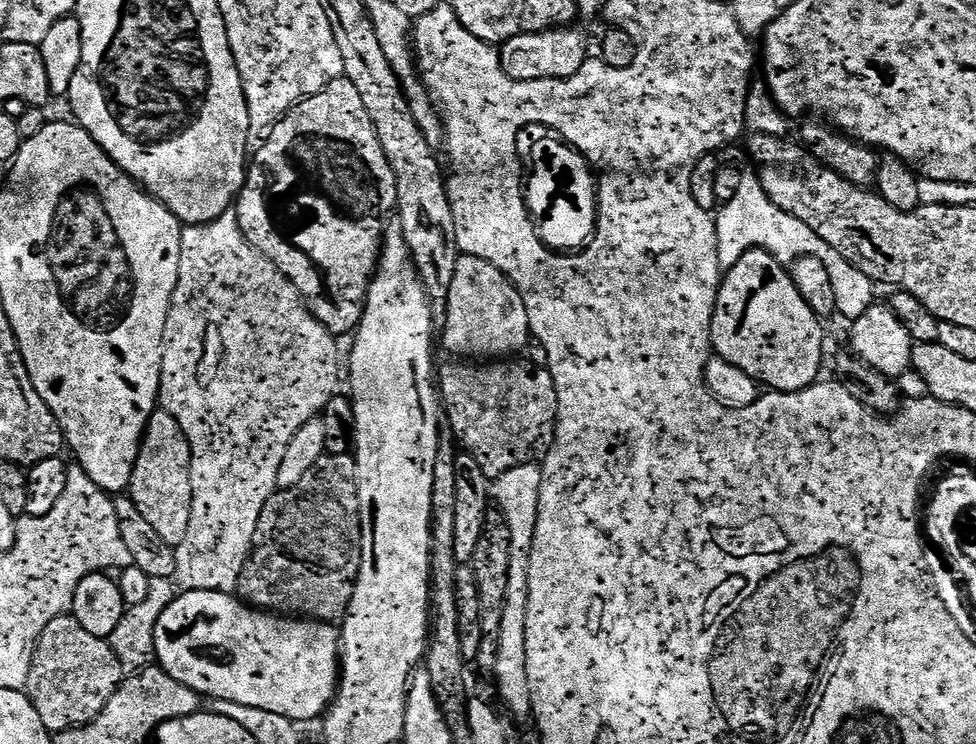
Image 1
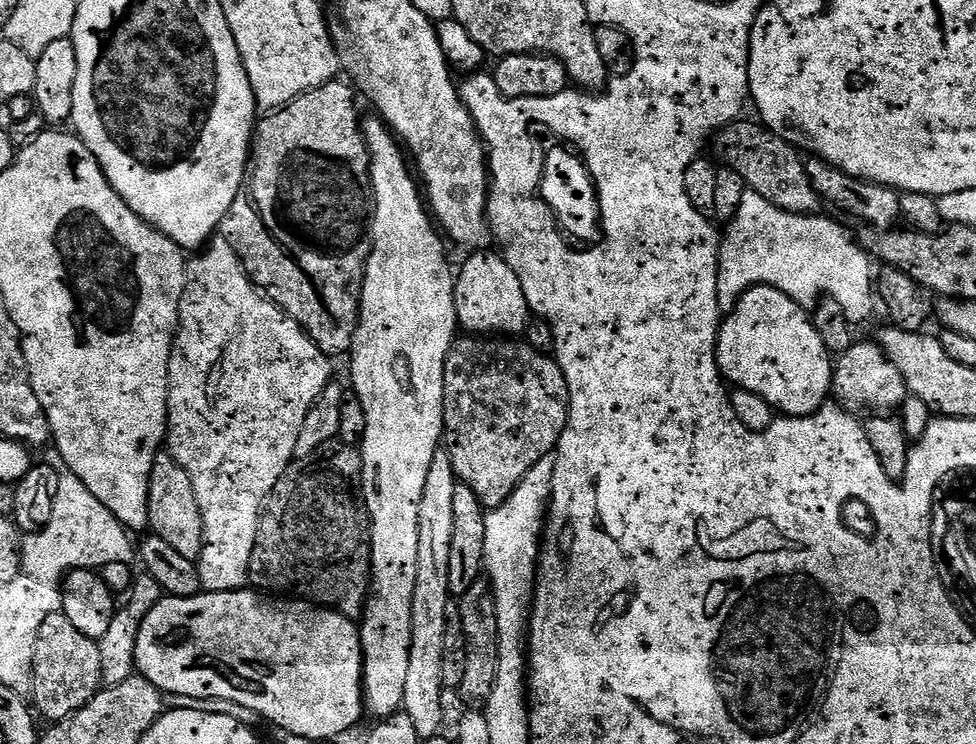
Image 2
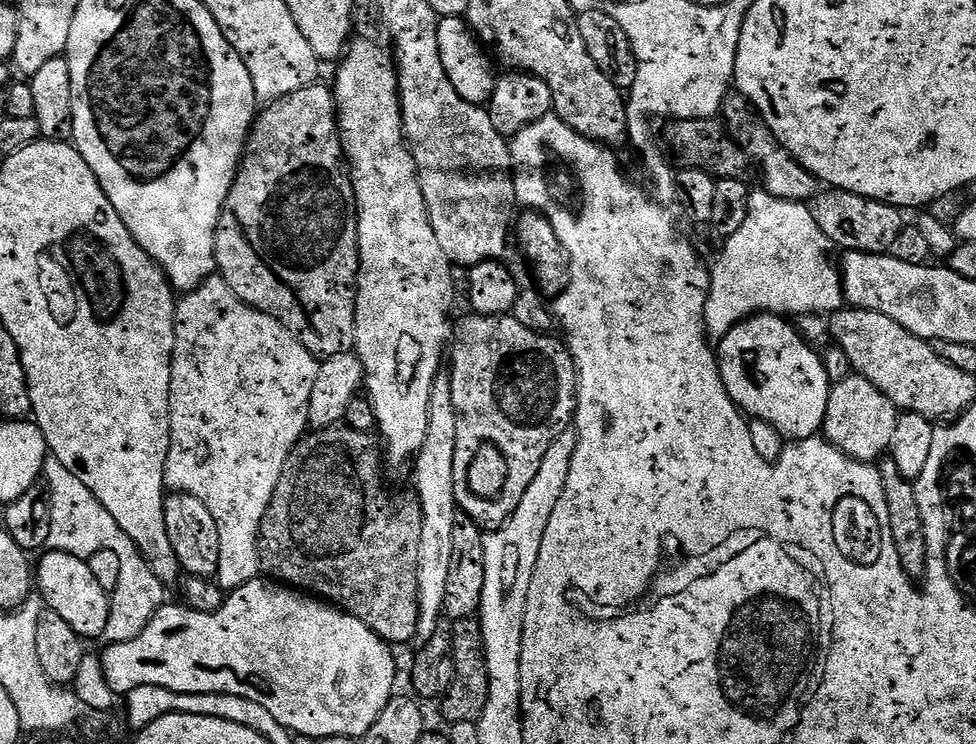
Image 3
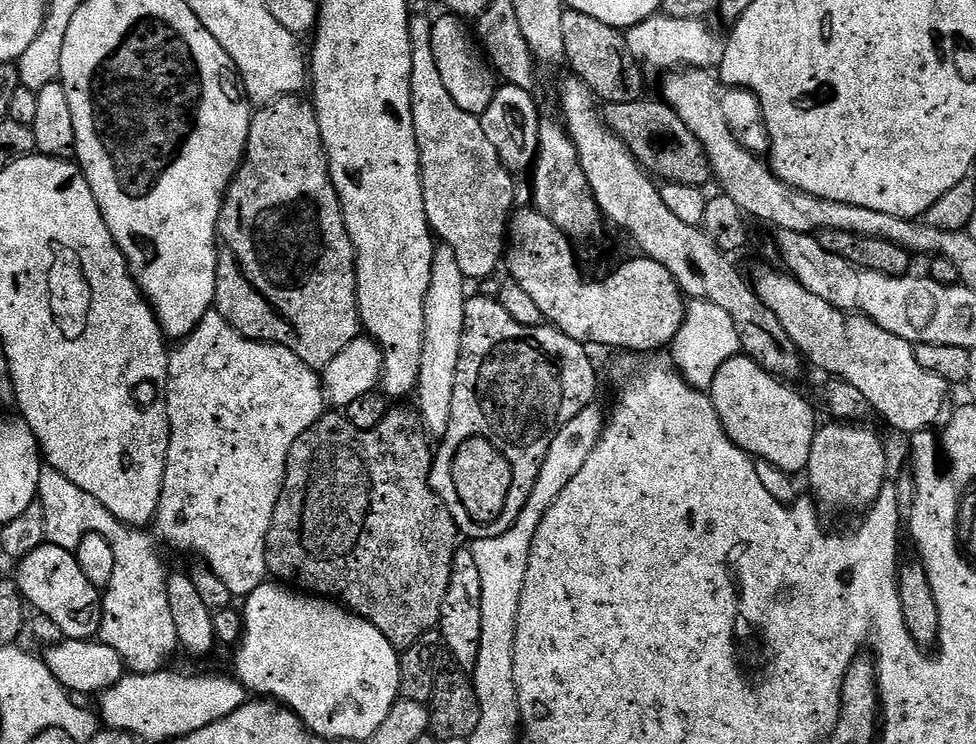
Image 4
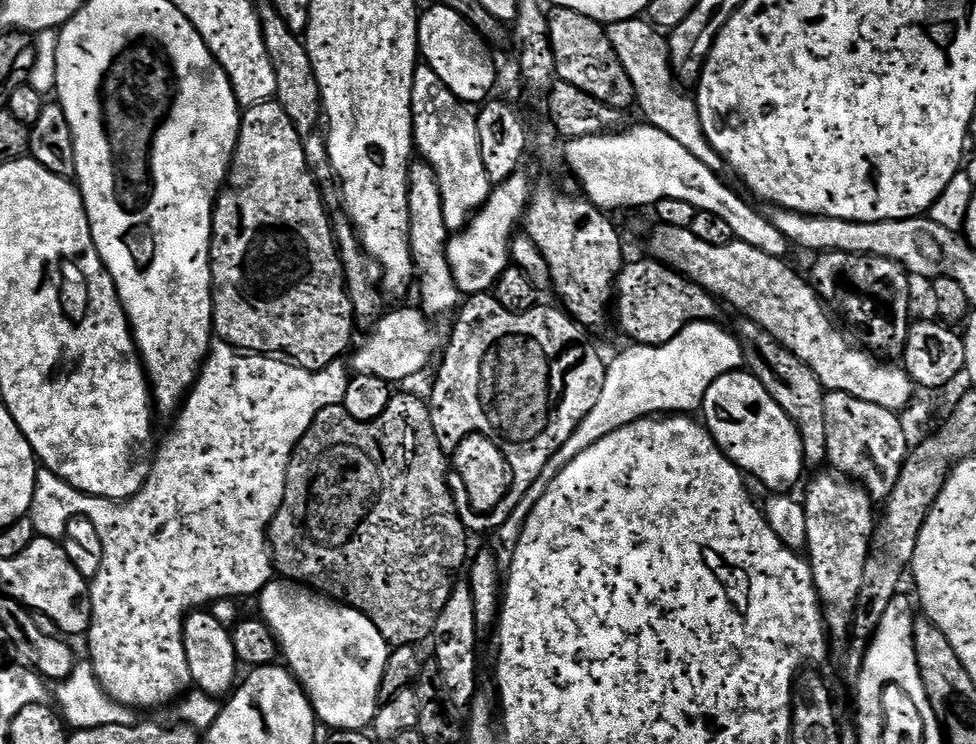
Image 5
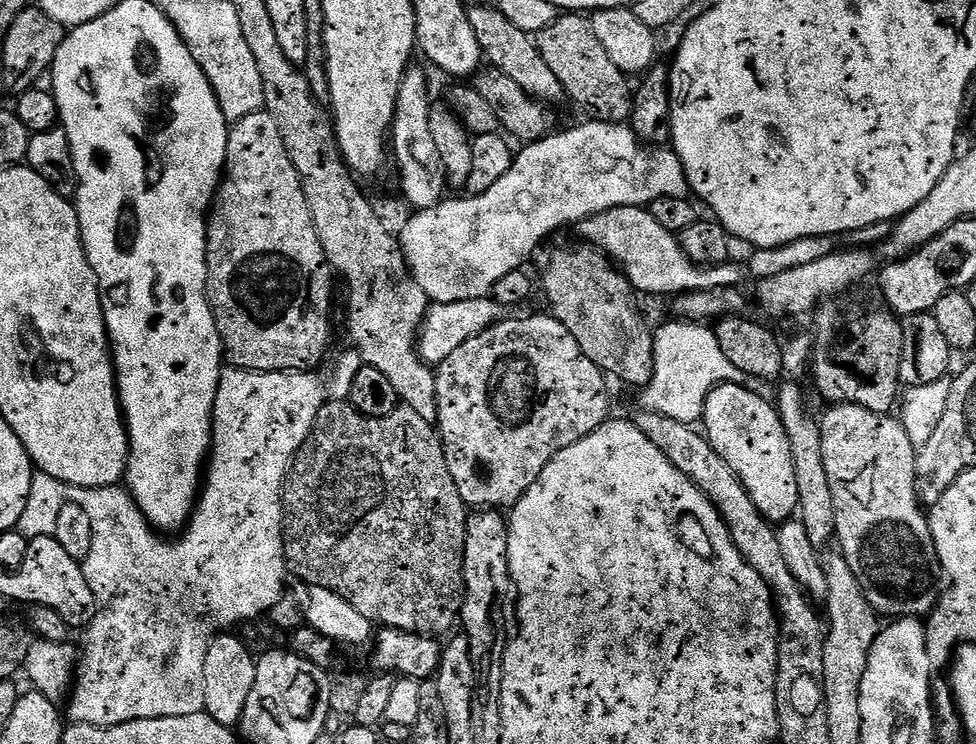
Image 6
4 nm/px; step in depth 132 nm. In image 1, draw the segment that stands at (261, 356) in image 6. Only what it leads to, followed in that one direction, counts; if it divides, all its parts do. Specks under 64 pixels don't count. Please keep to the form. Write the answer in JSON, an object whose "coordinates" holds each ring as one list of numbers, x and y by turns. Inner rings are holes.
{"coordinates":[[340,76,318,94,307,96,300,103,295,104,271,128,267,136,268,141,257,152,255,149,254,163,248,169,248,179,245,180,244,188,234,205,240,229,246,234,248,241,296,287,298,294,314,314,314,318,318,318,318,322,322,322,326,330,330,330,337,338,351,337,359,328,364,305,368,303,368,291,372,285,372,278,376,274,376,265,380,263,380,249,384,247,384,238,390,228,388,215,391,212,393,215,397,211,394,170,390,170,390,162,386,162,386,150,382,150,382,142,378,142,378,130,374,130,374,122,370,122,370,114,366,110,366,105,362,103,354,82]]}

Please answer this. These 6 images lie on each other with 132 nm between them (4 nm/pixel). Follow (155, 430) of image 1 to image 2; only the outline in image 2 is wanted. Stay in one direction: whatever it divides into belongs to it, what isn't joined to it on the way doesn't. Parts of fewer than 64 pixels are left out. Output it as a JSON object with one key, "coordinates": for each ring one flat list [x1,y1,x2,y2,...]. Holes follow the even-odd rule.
{"coordinates":[[171,454,156,457,150,476,150,498,148,499,148,525,158,538,164,539,178,550,179,554,192,561,199,561,204,549,204,519,194,494,194,482]]}

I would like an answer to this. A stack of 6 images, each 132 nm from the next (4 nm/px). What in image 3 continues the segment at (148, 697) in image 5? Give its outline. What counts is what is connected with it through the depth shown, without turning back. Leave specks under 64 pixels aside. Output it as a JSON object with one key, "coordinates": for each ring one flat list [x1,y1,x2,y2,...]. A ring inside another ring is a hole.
{"coordinates":[[213,274,202,281,192,292,185,292,179,297,176,305,176,341,172,355,172,373,170,374,170,450,166,458,164,471,165,485,172,492,187,492,189,496,198,498,216,516,216,525,220,535,220,574,218,584,224,590,240,588,248,580,255,580,261,575,260,566,260,527,262,518,274,498,274,490,284,473,286,458,290,458,292,448,304,439,309,431,308,407,317,381,321,361,298,338,294,338,270,314,262,314,257,308,251,308,246,302,239,300,230,290,223,276],[49,455,44,461,43,479,50,490,50,535,45,547,54,552,65,552,75,556,90,557,98,550,111,550,121,559,121,574,118,586,110,593,112,609,106,622,103,641,108,644,121,644,132,641,145,629,150,618,165,603,166,586,158,581,137,544,118,522,110,515,110,510,98,502,98,498,58,462]]}

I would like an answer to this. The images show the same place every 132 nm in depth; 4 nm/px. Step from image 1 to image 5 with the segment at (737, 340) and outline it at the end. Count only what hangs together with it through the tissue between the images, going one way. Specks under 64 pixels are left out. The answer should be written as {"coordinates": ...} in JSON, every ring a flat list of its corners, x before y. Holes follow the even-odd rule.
{"coordinates":[[747,370,722,374,722,378,706,390,702,423,741,472,772,488,768,490,773,493,784,494,792,490,800,475,806,472,802,438,794,422,790,422,786,410,770,398,770,390,766,390,766,386]]}

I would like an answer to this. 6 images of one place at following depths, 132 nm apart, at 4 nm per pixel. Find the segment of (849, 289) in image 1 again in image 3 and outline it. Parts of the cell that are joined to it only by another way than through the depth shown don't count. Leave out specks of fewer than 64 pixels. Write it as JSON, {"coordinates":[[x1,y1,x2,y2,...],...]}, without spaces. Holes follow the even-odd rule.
{"coordinates":[[763,190,753,191,748,198,746,222,733,236,723,241,724,249,711,269,712,281,706,298,704,330,713,341,718,342,730,329,750,316,770,312,774,316,821,316,839,312,845,307,844,285,840,282,837,261,828,253,830,241,818,226,808,204,791,200,779,200]]}

